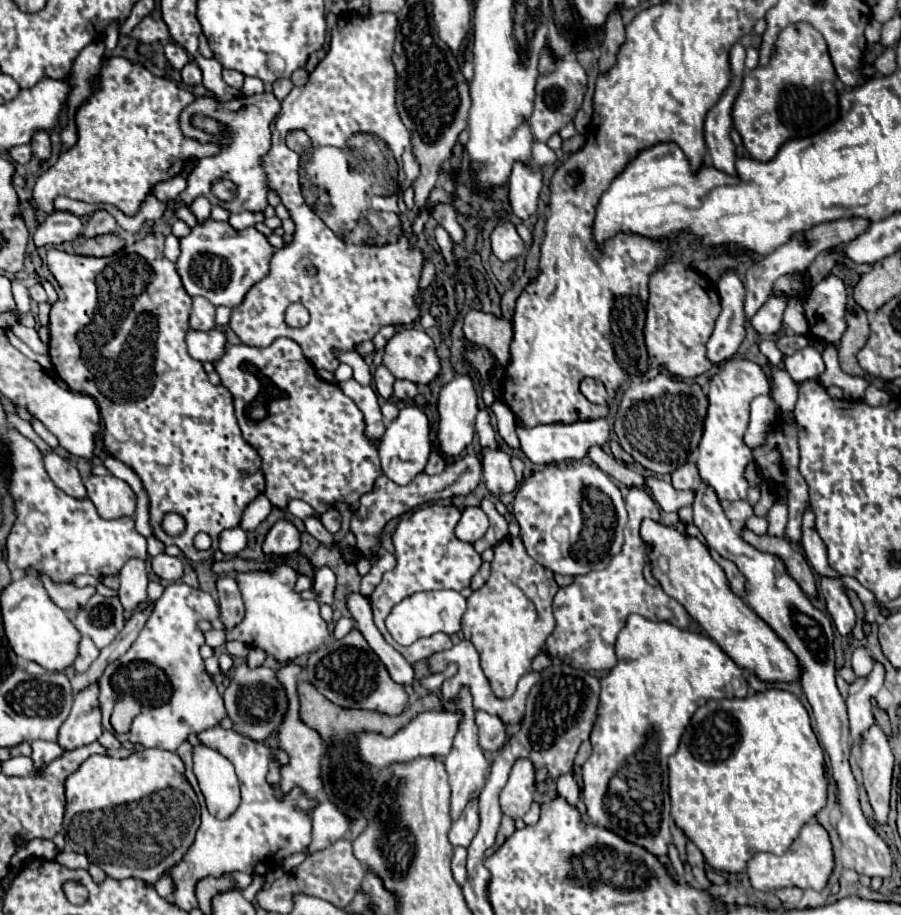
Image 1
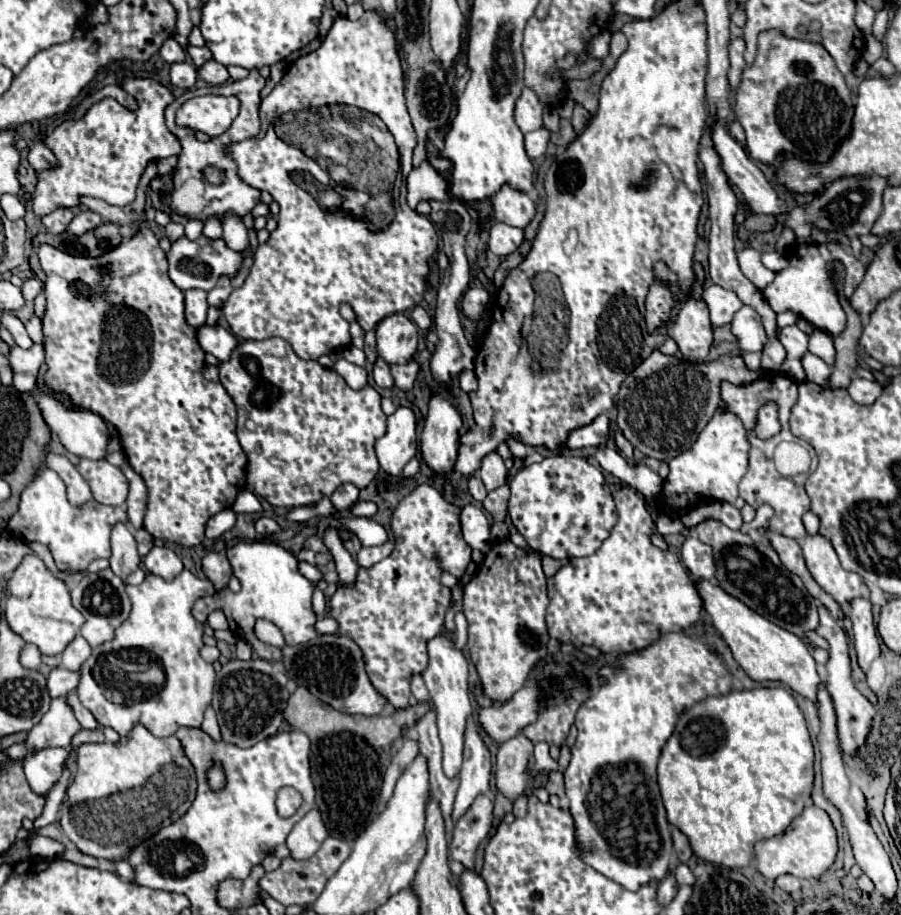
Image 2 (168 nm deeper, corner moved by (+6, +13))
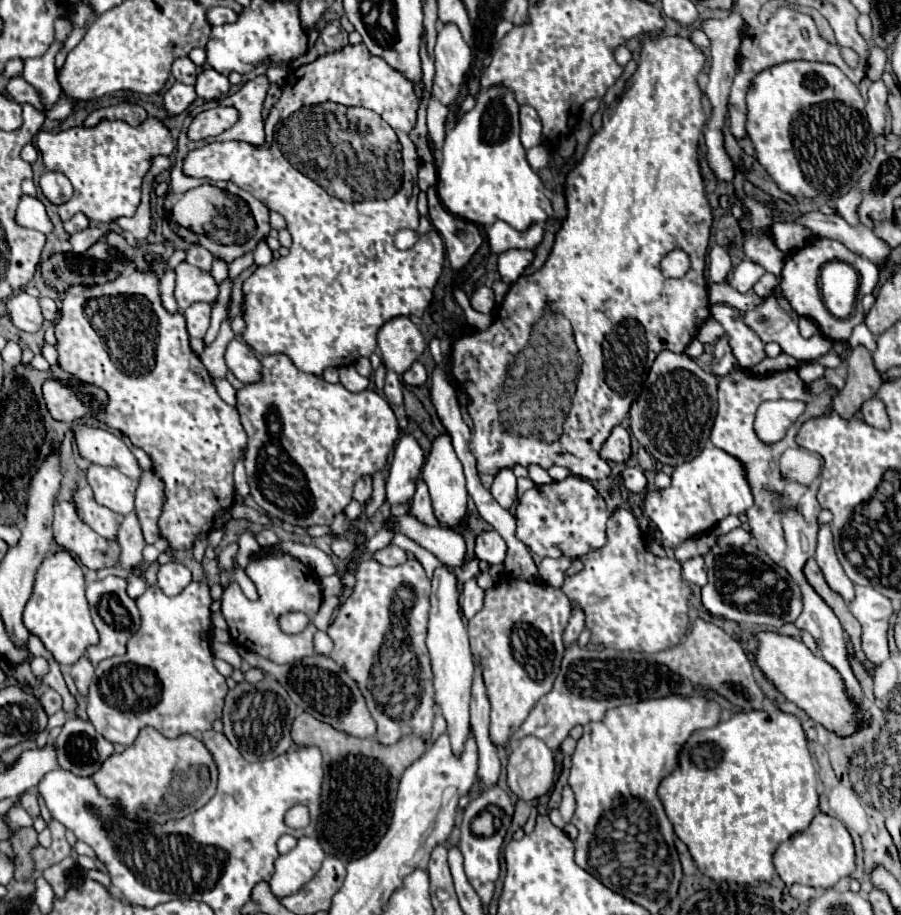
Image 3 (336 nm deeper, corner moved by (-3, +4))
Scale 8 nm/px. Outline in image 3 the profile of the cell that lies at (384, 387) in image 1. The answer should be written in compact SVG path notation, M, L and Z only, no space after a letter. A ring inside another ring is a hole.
M386 372L386 386L384 386L384 396L392 406L402 406L404 398L402 398L402 380L398 374L394 372Z

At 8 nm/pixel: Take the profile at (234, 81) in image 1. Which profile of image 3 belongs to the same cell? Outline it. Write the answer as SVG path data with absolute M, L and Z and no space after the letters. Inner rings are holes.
M204 68L202 74L198 74L194 90L196 90L198 98L202 98L202 100L220 100L228 94L230 84L228 84L226 76L218 74L212 68Z

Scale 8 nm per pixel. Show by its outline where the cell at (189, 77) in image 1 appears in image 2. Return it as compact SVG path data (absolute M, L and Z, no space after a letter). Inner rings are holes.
M189 61L171 65L171 83L173 85L189 89L189 87L195 85L195 81L197 81L197 71L195 71L195 67Z

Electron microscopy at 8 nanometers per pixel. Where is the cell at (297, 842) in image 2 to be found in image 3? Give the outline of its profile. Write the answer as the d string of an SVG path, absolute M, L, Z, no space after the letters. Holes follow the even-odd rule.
M300 838L298 846L288 854L280 856L278 862L274 864L276 872L270 880L270 888L274 896L286 898L296 894L306 882L314 878L324 858L326 854L316 838Z

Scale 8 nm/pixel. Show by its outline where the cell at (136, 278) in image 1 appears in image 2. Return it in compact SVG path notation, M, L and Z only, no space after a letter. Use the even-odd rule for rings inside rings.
M139 229L133 237L121 241L113 251L101 255L101 257L77 257L67 255L65 251L59 251L47 243L39 245L39 261L43 271L47 273L45 281L45 295L47 295L47 311L43 315L43 335L45 335L45 363L49 371L45 373L45 381L49 391L53 391L59 397L65 397L69 403L99 413L105 421L109 421L119 437L123 453L129 461L129 465L143 477L149 499L147 499L147 515L145 515L145 529L163 541L177 543L183 547L197 547L205 539L205 523L215 513L233 507L237 495L245 489L247 481L247 457L241 449L241 443L235 433L235 403L231 395L225 391L225 387L219 381L207 381L203 377L203 365L205 365L205 351L193 341L195 329L187 325L185 321L185 303L183 303L183 291L173 285L173 281L167 275L167 255L159 245L159 239L151 229Z

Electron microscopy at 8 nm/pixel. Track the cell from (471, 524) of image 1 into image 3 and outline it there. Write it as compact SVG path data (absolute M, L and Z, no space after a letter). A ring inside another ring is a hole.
M486 530L480 532L476 538L476 558L486 560L490 566L492 564L502 564L506 558L506 544L500 538L498 532Z

